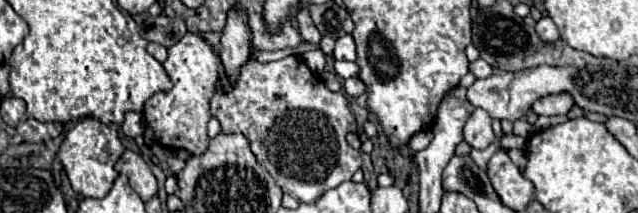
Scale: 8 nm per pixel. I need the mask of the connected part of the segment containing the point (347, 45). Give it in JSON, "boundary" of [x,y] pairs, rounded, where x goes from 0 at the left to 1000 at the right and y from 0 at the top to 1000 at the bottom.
{"boundary":[[[541,160],[528,188],[522,263],[525,263],[525,282],[556,282],[556,197],[553,197],[550,160]]]}

